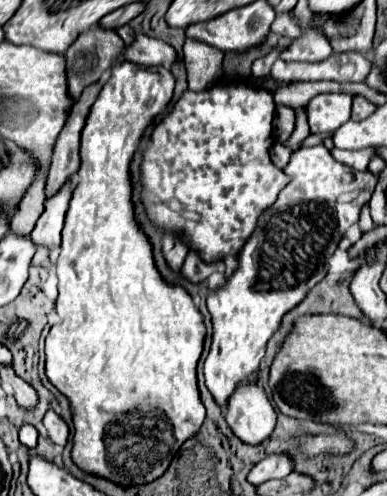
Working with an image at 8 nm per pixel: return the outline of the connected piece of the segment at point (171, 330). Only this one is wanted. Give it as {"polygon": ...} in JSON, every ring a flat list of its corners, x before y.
{"polygon":[[122,60,116,68,112,68,108,82,104,84,102,92,98,94,96,102,90,108,90,114,86,118,86,126,82,130,82,146,80,146,80,170,78,170,78,182,76,188,72,192,72,200,68,204,68,212,66,212,66,222,64,222,64,230,62,230,62,252,58,256,56,262,56,274,58,274,58,302,56,302,56,312,58,312,58,324,52,326,52,330,46,336,46,376,48,380,62,392,68,396,70,404,72,404,72,412,74,412,74,448,72,448,72,456,74,462,86,470,92,472,96,476,104,476,114,480,114,468,110,468,110,464,106,464,106,446,104,446,104,430,108,422,114,420,122,420,128,412,150,412,150,414,164,414,168,416,170,424,172,424,172,434,174,434,174,444,182,444,186,438,190,438,192,434,196,434,204,422,206,410,200,402,200,394,198,394,198,386,196,386,196,364,198,358,202,354,202,342,206,336,206,328,204,328,204,316,200,314,200,310,194,306,192,298,188,296,186,288,180,284,170,284,164,280,164,276,160,274,160,270,156,268,154,262,154,252,152,252,152,242,150,238,144,234,140,220,136,218,136,208,132,202,132,174,130,174,130,164,134,154,140,148,144,130,152,124,152,120,162,114,166,110,166,106,170,104,174,96,174,78,170,70,163,66,157,68,144,68]]}

